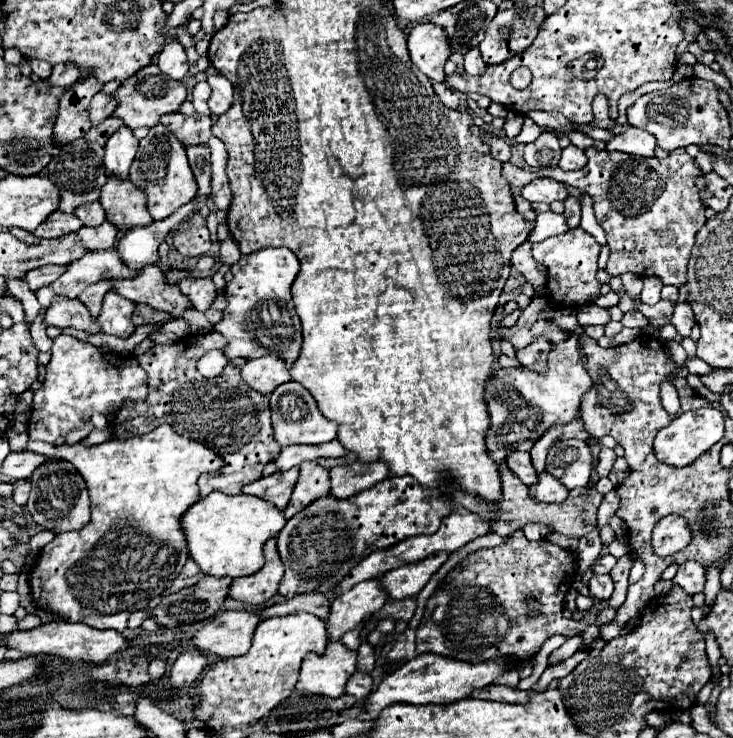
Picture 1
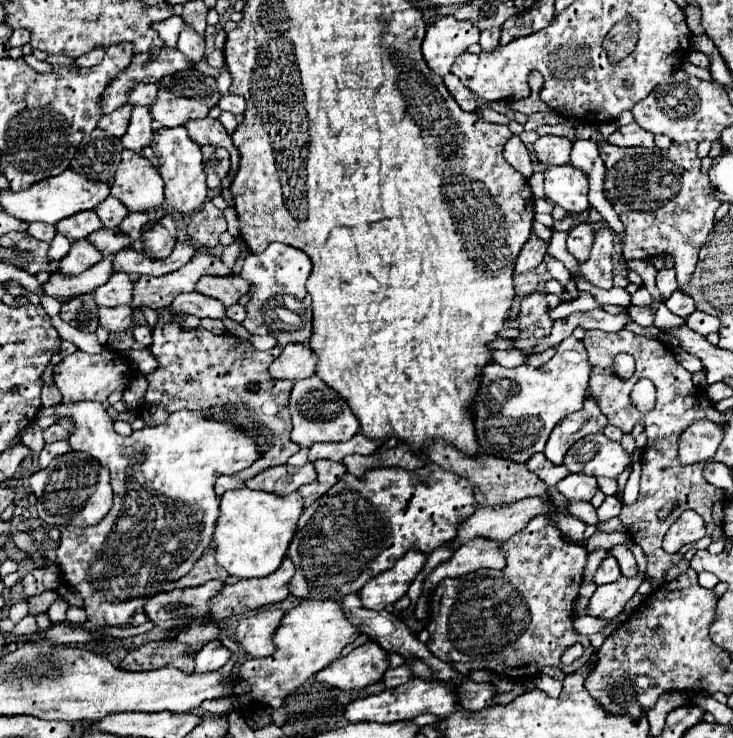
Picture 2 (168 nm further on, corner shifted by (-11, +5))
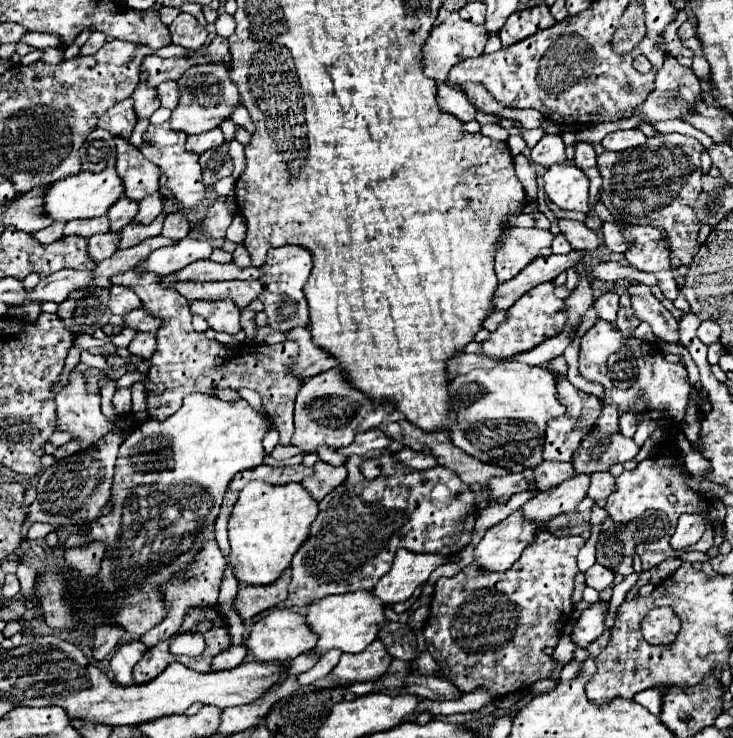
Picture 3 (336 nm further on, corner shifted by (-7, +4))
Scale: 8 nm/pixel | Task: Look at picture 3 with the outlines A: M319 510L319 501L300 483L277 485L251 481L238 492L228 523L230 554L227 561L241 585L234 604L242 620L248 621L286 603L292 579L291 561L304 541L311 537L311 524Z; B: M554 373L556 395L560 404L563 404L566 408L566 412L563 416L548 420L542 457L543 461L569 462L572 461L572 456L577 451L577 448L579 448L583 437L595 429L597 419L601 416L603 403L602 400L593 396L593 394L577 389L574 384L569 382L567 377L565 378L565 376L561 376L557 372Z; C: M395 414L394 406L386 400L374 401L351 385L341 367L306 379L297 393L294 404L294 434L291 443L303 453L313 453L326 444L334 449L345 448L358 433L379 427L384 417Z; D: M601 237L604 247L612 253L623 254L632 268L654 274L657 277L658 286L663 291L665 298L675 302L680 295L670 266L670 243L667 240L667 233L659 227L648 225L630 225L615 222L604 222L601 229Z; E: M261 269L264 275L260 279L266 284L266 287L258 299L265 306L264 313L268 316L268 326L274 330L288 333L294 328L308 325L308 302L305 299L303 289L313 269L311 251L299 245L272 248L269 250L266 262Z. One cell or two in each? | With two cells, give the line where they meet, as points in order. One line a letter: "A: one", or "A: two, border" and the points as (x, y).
A: two, border (289, 569), (287, 568), (272, 583), (265, 586), (251, 584), (243, 584), (241, 586)
B: one
C: one
D: two, border (623, 226), (621, 230), (627, 242), (625, 253)
E: one

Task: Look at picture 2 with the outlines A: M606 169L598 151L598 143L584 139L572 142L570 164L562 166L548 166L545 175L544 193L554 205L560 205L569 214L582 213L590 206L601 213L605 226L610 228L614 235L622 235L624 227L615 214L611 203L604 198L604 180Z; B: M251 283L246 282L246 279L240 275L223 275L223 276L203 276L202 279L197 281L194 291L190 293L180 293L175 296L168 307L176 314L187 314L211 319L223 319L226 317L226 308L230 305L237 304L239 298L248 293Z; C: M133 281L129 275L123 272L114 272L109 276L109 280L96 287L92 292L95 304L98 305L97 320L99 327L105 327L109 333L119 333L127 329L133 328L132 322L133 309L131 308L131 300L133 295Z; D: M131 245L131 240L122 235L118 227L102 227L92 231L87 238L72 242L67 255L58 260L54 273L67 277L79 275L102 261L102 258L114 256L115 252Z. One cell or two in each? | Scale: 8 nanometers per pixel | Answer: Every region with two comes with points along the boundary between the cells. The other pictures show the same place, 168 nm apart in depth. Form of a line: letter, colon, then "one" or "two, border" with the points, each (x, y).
A: two, border (569, 164), (578, 168), (586, 177), (588, 184), (587, 200), (590, 205)
B: two, border (194, 290), (216, 298), (225, 308)
C: two, border (129, 305), (113, 306), (98, 307)
D: two, border (85, 239), (95, 248), (102, 257)

